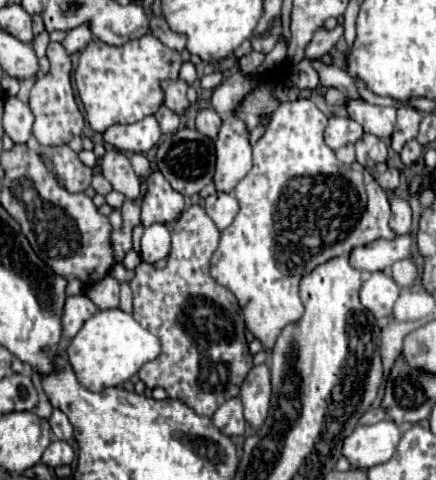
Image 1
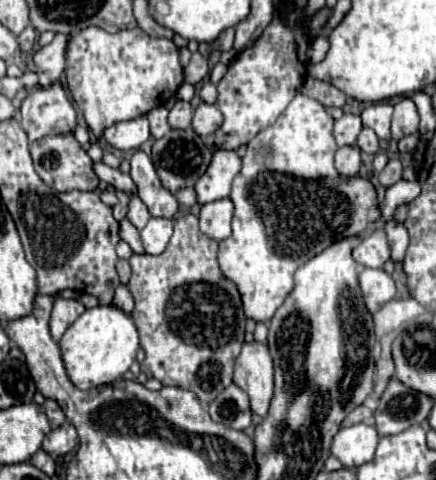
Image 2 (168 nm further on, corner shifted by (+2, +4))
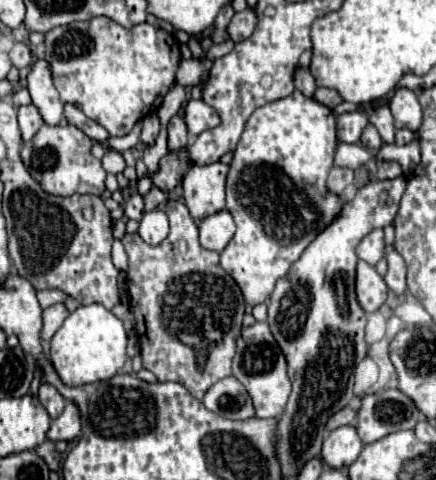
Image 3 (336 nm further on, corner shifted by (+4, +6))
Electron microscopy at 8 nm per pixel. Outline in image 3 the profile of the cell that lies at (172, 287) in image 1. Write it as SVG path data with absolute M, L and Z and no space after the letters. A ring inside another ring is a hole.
M170 200L166 204L166 214L170 218L170 234L168 238L158 244L158 246L148 246L144 244L144 240L140 240L138 234L126 234L122 238L122 244L126 248L126 254L128 254L128 260L130 260L130 266L128 266L128 296L130 296L130 310L132 314L136 316L138 320L138 342L140 342L140 350L142 350L142 364L146 370L150 370L158 382L178 382L182 386L188 388L188 392L192 392L192 396L196 396L198 400L204 398L204 394L222 378L228 378L232 374L232 358L234 358L234 352L236 352L236 340L240 338L240 330L242 330L242 318L244 318L244 298L242 298L242 292L238 288L238 284L234 282L234 278L222 270L218 258L220 254L214 252L214 250L206 250L200 246L198 242L198 226L196 222L192 220L188 208L182 204L182 202L176 202L176 200Z

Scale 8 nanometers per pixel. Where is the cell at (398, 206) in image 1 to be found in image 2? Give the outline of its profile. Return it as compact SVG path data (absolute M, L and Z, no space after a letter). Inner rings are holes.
M394 220L388 222L384 226L386 234L388 234L388 242L390 242L390 250L392 250L392 262L402 262L406 248L408 248L408 232L402 224L396 224Z

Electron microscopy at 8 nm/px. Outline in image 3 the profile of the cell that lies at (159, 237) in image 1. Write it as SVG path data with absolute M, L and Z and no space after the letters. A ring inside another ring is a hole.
M162 210L146 212L142 222L140 222L138 234L142 236L142 240L146 244L158 246L168 236L168 216Z

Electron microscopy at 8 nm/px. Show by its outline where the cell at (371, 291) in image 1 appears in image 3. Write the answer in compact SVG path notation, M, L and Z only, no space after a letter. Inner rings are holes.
M364 260L358 262L356 294L364 312L376 312L386 302L386 296L388 296L388 286L384 278L376 272L374 266L366 264Z

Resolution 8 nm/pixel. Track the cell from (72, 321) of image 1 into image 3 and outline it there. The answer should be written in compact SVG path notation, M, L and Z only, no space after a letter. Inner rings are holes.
M54 304L50 308L44 310L44 328L42 328L42 342L44 342L44 348L48 348L52 336L56 334L56 330L62 326L62 322L66 320L68 316L68 308L64 304Z

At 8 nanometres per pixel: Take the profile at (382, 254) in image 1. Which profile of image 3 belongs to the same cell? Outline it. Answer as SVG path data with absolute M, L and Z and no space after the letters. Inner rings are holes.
M372 230L368 236L364 236L356 248L356 254L360 260L368 262L370 266L376 266L376 262L384 256L384 232Z

